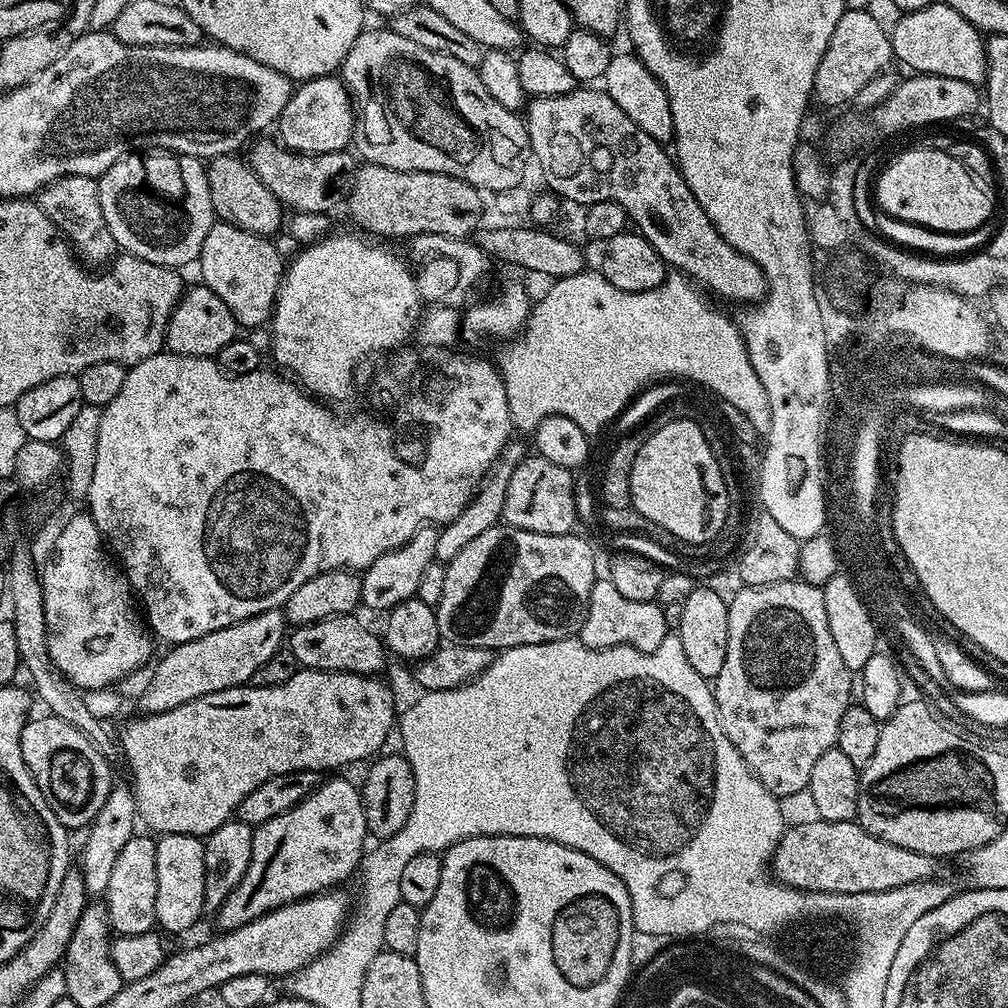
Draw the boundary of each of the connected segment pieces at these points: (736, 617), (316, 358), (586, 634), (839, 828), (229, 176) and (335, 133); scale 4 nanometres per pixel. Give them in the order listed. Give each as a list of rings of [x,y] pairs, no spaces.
[[[797,578],[786,582],[778,582],[777,584],[758,586],[757,588],[744,586],[739,590],[741,592],[736,597],[731,597],[728,600],[726,662],[722,665],[722,674],[718,674],[714,681],[716,709],[720,715],[722,730],[726,734],[726,738],[730,738],[730,742],[734,742],[738,754],[742,754],[746,766],[750,766],[750,770],[758,778],[758,782],[762,782],[762,786],[766,786],[766,790],[770,790],[770,794],[774,794],[778,798],[796,796],[799,792],[803,793],[807,789],[810,774],[814,771],[818,758],[822,758],[822,754],[826,754],[826,750],[836,747],[836,739],[838,738],[838,730],[842,726],[842,718],[853,703],[852,684],[854,688],[854,673],[846,666],[846,662],[842,662],[838,649],[834,646],[834,638],[830,635],[830,622],[826,618],[823,587],[816,585],[815,588],[814,585],[807,584],[803,578]]]
[[[338,232],[301,247],[301,252],[290,260],[270,321],[273,336],[271,358],[276,359],[281,364],[279,367],[295,377],[309,393],[325,401],[344,400],[351,394],[356,367],[371,352],[380,352],[383,348],[395,350],[407,345],[413,339],[422,315],[418,280],[413,265],[403,255],[400,257],[379,239],[364,234],[355,236],[352,232]]]
[[[600,578],[590,590],[586,622],[582,622],[582,630],[578,633],[578,638],[588,648],[626,646],[636,648],[640,652],[653,652],[658,650],[658,646],[662,646],[662,642],[669,634],[666,614],[656,600],[633,602],[614,587],[614,582],[610,582],[607,578]]]
[[[811,819],[793,828],[791,825],[772,856],[770,868],[775,879],[789,888],[798,888],[801,892],[838,894],[885,892],[898,886],[931,880],[937,875],[937,857],[894,846],[870,834],[859,822]]]
[[[229,154],[214,156],[207,161],[212,209],[225,224],[233,224],[259,236],[275,237],[275,232],[282,228],[280,199],[272,193],[270,186],[266,186],[266,182],[262,182],[262,178],[258,178],[258,174],[254,174],[247,159],[240,157],[239,160],[238,157],[239,155]]]
[[[336,74],[319,76],[303,81],[293,91],[278,121],[278,140],[291,152],[305,152],[311,156],[342,152],[353,143],[357,123],[352,94],[343,79]]]

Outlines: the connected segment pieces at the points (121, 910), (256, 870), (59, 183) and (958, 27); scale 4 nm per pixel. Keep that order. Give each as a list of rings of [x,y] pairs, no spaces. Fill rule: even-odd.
[[[133,834],[130,842],[118,850],[118,859],[114,862],[114,871],[110,873],[110,882],[106,893],[108,921],[113,933],[146,934],[157,927],[156,903],[158,902],[158,854],[156,840],[151,835]]]
[[[348,780],[323,781],[300,803],[253,831],[250,866],[215,913],[219,927],[246,926],[270,910],[343,885],[340,883],[361,867],[366,855],[364,840],[368,839],[361,789]]]
[[[63,176],[40,189],[38,193],[40,209],[60,228],[60,232],[68,239],[73,252],[85,265],[107,265],[113,259],[114,241],[110,230],[106,226],[106,214],[102,214],[100,201],[100,186],[90,176]]]
[[[930,2],[922,10],[905,12],[890,28],[892,55],[901,60],[913,73],[942,78],[958,78],[980,86],[988,79],[988,51],[980,29],[976,28],[958,10],[942,2]]]

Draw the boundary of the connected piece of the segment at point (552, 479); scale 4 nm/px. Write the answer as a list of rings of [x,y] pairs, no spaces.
[[[525,455],[514,474],[510,474],[510,486],[506,486],[503,523],[534,534],[569,535],[576,524],[576,484],[572,476],[573,469],[558,466],[558,462],[550,462],[550,458]]]

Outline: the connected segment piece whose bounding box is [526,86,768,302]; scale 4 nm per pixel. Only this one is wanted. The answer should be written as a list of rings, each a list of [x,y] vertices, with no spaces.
[[[577,86],[573,92],[566,94],[533,96],[527,101],[527,112],[528,147],[535,163],[537,160],[544,171],[544,180],[549,184],[545,185],[557,197],[565,196],[579,206],[594,202],[618,202],[629,221],[633,225],[636,223],[635,231],[648,240],[669,269],[684,273],[697,285],[705,284],[728,300],[759,302],[764,299],[768,290],[768,279],[764,271],[749,256],[734,250],[734,246],[730,246],[722,234],[718,234],[706,210],[702,210],[698,198],[690,186],[686,186],[677,161],[670,155],[669,149],[650,138],[646,130],[638,130],[638,126],[634,126],[634,122],[630,122],[630,118],[618,110],[614,98],[610,98],[607,92],[596,86]]]

